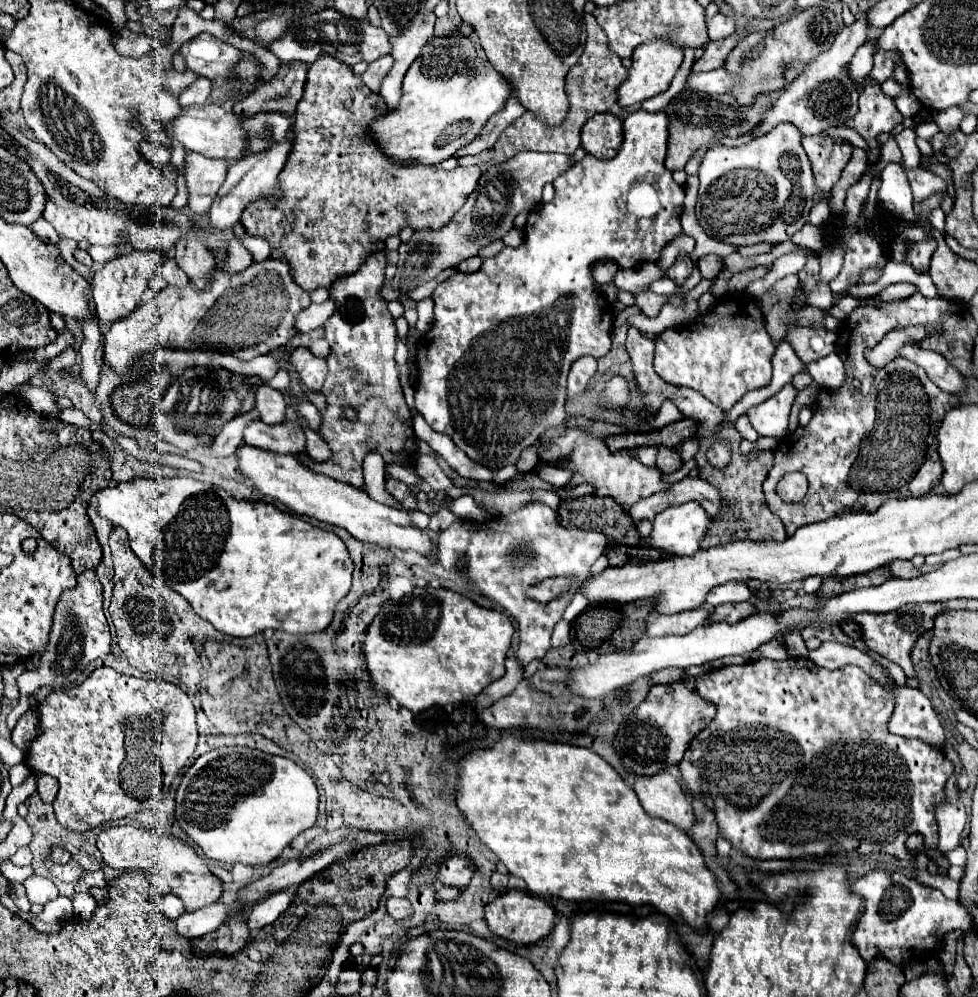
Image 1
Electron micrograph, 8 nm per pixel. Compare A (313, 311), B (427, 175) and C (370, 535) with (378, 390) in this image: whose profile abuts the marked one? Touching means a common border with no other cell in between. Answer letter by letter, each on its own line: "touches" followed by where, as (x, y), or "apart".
A: touches (333, 311)
B: touches (356, 270)
C: touches (334, 478)

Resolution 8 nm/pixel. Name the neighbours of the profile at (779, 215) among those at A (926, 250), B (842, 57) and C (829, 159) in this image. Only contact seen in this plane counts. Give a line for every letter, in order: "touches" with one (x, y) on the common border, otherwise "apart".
A: apart
B: touches (762, 134)
C: touches (810, 164)

